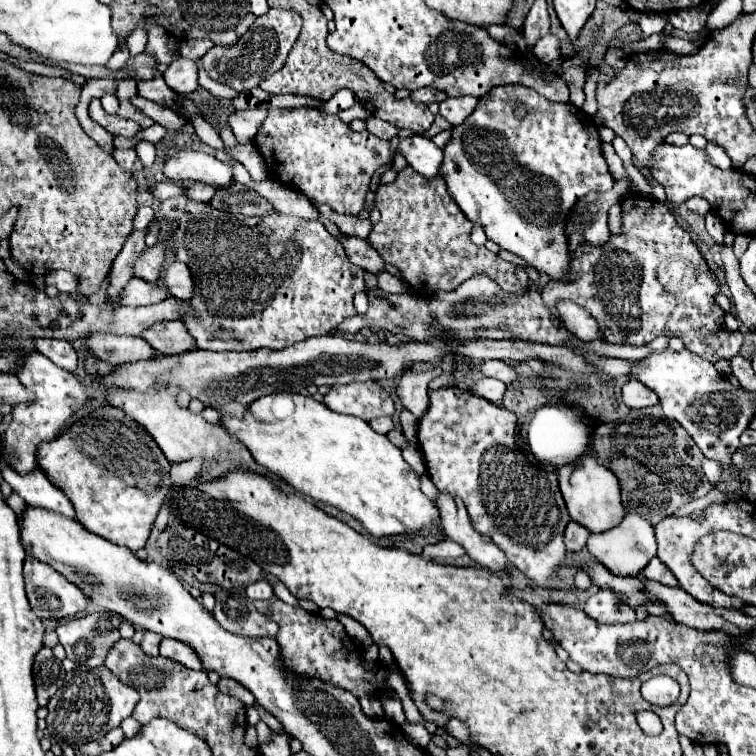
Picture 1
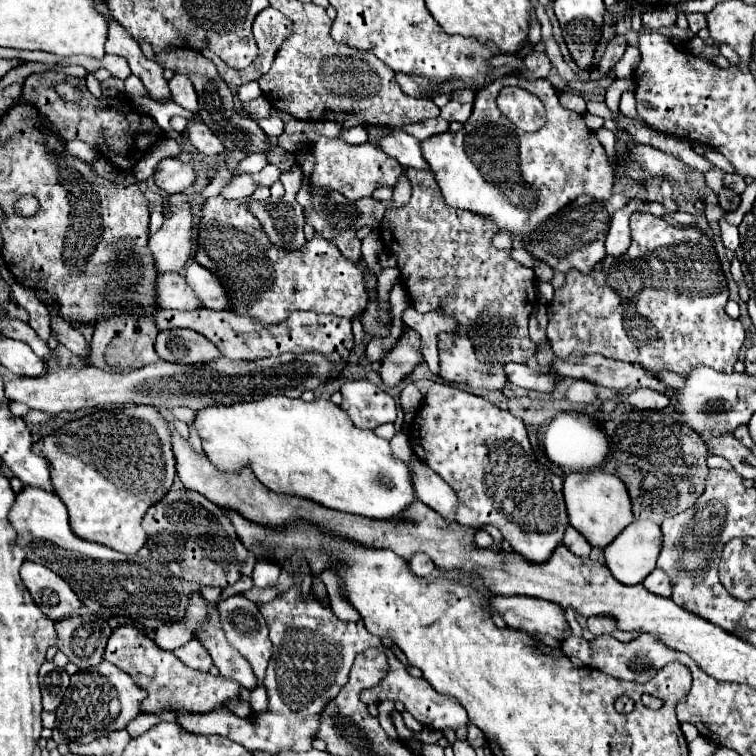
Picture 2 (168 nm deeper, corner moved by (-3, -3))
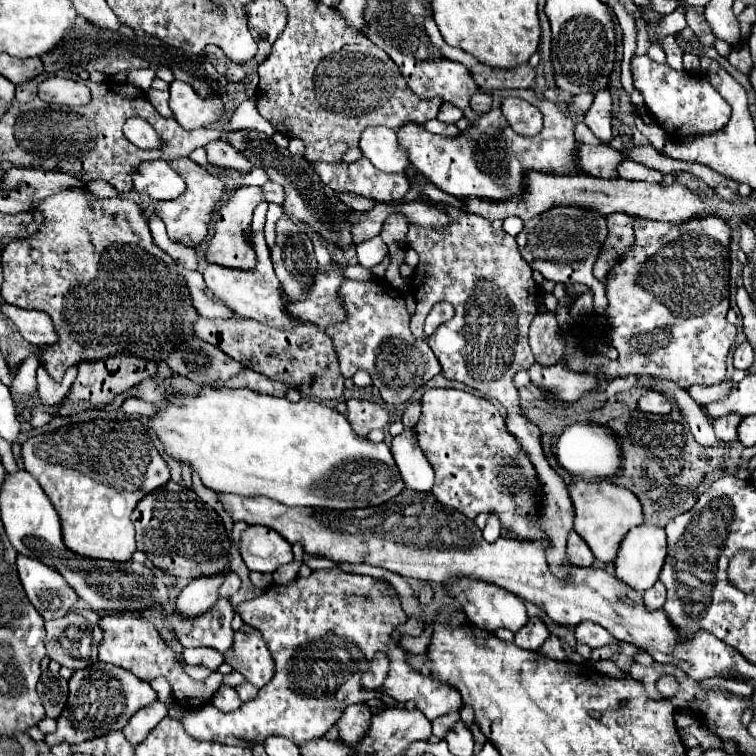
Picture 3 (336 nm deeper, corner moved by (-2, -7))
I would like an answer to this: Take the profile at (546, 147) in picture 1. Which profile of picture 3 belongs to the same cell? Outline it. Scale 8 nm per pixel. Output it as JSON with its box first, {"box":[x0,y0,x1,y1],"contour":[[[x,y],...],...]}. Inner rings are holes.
{"box":[396,89,576,199],"contour":[[[502,89],[494,91],[494,105],[488,113],[480,115],[474,125],[470,125],[460,137],[448,139],[434,135],[424,129],[420,123],[406,123],[396,131],[398,145],[406,151],[410,165],[422,173],[438,189],[454,197],[488,197],[488,199],[508,199],[522,191],[524,173],[534,169],[542,173],[568,175],[576,173],[576,139],[574,139],[574,121],[564,115],[554,103],[538,97],[530,89]],[[506,97],[520,97],[534,107],[540,107],[544,117],[544,127],[534,137],[524,137],[514,133],[506,117],[500,111],[500,105]]]}

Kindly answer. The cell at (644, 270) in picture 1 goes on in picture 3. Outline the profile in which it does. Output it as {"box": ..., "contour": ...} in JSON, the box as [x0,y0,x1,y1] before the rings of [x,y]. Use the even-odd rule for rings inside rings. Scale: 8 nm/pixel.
{"box":[564,215,736,389],"contour":[[[708,215],[692,219],[688,223],[670,225],[660,221],[636,219],[634,223],[636,243],[630,255],[616,263],[606,277],[608,313],[606,327],[590,325],[588,335],[576,337],[578,349],[566,349],[564,359],[572,371],[586,371],[594,375],[608,375],[610,379],[628,375],[650,375],[674,381],[678,387],[688,389],[692,385],[716,385],[726,375],[726,355],[736,339],[736,327],[726,323],[728,305],[728,281],[730,281],[730,237],[732,229],[726,219]],[[590,337],[600,337],[604,345],[618,349],[618,359],[610,361],[604,355],[588,351]]]}

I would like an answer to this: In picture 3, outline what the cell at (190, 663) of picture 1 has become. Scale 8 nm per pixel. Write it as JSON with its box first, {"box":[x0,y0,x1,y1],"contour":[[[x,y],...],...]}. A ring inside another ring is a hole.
{"box":[184,647,224,671],"contour":[[[198,647],[198,649],[184,649],[184,661],[188,665],[204,665],[212,671],[216,671],[224,663],[224,655],[210,649],[210,647]]]}

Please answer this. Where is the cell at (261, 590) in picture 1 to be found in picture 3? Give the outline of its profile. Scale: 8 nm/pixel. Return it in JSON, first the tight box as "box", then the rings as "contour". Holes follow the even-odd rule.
{"box":[240,527,294,573],"contour":[[[248,527],[246,531],[242,531],[240,555],[250,571],[260,571],[260,573],[274,573],[280,565],[290,563],[294,559],[292,545],[286,543],[286,539],[282,539],[282,535],[278,535],[278,531],[270,531],[268,527]]]}

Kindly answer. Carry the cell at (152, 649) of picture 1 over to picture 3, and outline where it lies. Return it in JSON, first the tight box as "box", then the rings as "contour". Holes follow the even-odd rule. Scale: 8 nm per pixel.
{"box":[178,575,226,617],"contour":[[[210,575],[206,579],[192,579],[178,597],[178,613],[184,617],[198,617],[208,611],[220,597],[218,589],[226,575]]]}

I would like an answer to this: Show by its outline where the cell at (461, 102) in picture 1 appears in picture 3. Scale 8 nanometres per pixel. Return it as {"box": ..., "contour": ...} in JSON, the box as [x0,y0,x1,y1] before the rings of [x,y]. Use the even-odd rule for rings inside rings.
{"box":[436,103,464,123],"contour":[[[442,103],[436,119],[438,119],[438,121],[444,121],[444,123],[456,123],[456,121],[462,119],[462,117],[464,117],[464,113],[462,113],[458,107],[454,107],[452,103]]]}

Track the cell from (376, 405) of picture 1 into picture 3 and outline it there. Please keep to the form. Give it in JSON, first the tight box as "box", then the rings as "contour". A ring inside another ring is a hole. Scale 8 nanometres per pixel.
{"box":[348,399,388,437],"contour":[[[348,399],[348,421],[352,429],[366,437],[372,429],[384,429],[388,425],[388,411],[384,411],[380,405],[364,399]]]}

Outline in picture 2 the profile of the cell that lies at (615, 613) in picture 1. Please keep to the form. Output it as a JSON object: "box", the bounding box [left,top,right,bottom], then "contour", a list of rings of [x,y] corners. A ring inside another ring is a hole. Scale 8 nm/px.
{"box":[587,615,617,635],"contour":[[[595,615],[587,619],[587,629],[593,635],[603,635],[603,633],[613,633],[617,631],[617,623],[615,619],[611,619],[609,615]]]}

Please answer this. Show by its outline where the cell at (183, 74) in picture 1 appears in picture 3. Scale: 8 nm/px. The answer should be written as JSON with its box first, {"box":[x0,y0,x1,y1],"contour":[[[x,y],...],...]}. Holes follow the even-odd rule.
{"box":[170,81,226,129],"contour":[[[172,81],[170,83],[170,109],[174,113],[174,119],[184,129],[200,129],[212,123],[218,123],[224,115],[226,107],[220,97],[206,97],[202,99],[188,83]]]}

